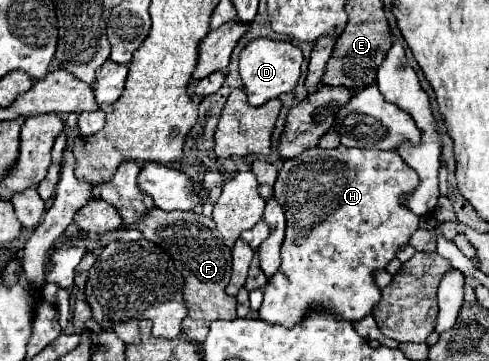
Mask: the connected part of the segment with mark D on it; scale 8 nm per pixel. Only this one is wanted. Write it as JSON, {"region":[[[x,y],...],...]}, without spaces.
{"region":[[[269,38],[251,40],[239,54],[239,72],[241,72],[241,80],[245,84],[245,92],[249,96],[249,104],[261,106],[271,98],[291,92],[297,86],[301,62],[303,62],[303,54],[291,42],[269,40]]]}

